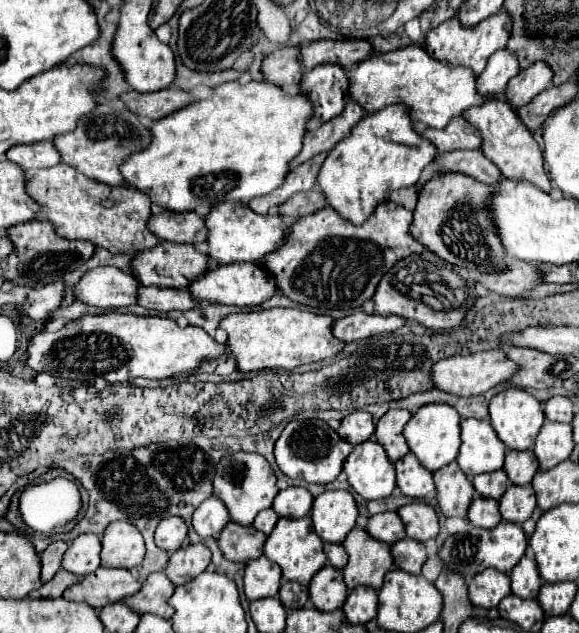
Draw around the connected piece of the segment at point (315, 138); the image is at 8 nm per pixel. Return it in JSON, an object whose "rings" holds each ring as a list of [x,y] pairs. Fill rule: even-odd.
{"rings":[[[350,100],[340,116],[332,118],[330,122],[320,124],[316,130],[306,132],[302,152],[290,160],[290,168],[296,168],[322,152],[330,152],[340,140],[344,140],[350,134],[350,128],[356,122],[360,122],[362,116],[364,116],[364,112],[360,110],[360,106]]]}

